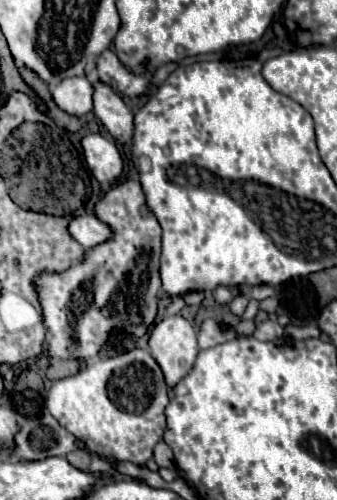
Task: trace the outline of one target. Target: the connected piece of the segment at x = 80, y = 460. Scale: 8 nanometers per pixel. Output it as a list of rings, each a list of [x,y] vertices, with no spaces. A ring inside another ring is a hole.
[[[75,450],[75,452],[71,452],[69,456],[67,456],[67,460],[71,462],[71,464],[75,464],[77,468],[83,468],[83,470],[87,470],[89,468],[89,462],[91,462],[91,454],[87,452],[87,450]]]

